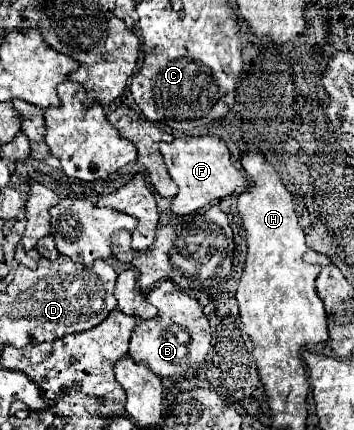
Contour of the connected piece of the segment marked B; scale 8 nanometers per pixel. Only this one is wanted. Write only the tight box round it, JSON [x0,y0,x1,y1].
[129,281,211,377]

